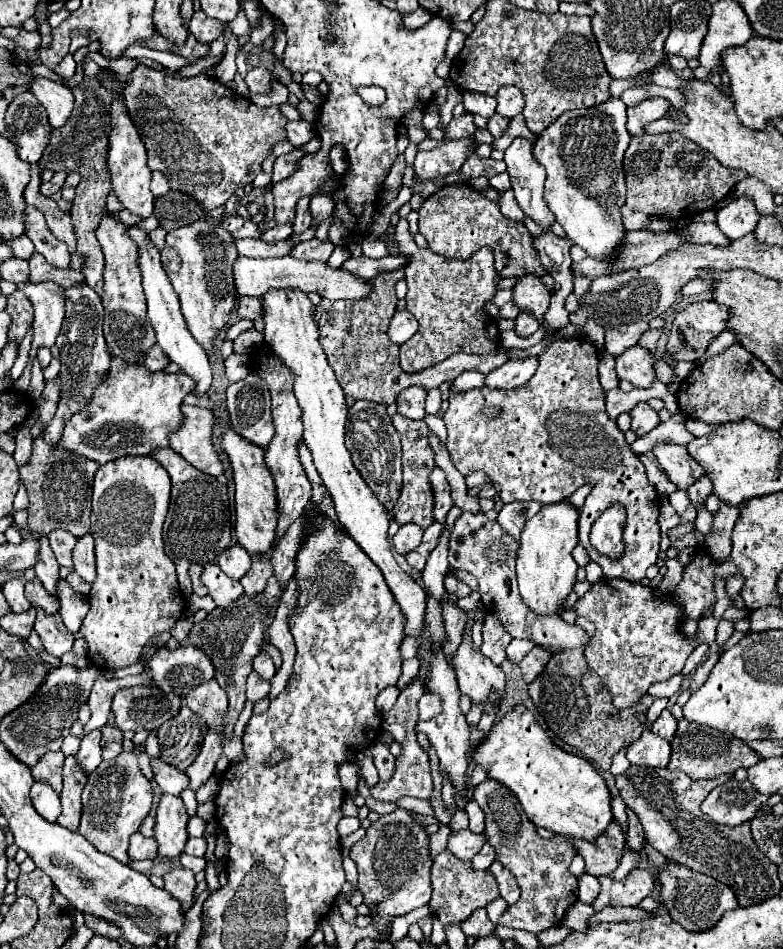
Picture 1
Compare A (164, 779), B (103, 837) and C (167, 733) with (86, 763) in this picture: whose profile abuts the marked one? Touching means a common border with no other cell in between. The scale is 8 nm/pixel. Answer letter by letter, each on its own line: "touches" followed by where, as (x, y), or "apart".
A: apart
B: touches (95, 768)
C: apart

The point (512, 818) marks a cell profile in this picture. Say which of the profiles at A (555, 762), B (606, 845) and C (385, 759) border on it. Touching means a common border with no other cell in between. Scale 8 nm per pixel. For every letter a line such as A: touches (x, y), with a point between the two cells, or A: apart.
A: touches (516, 798)
B: touches (574, 846)
C: apart

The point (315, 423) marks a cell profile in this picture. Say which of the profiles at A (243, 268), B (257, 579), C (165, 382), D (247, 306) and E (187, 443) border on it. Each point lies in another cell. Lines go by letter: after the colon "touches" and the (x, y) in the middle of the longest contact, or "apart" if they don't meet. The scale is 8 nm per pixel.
A: touches (284, 288)
B: apart
C: apart
D: touches (262, 307)
E: apart

